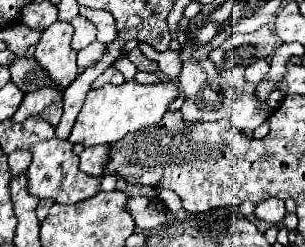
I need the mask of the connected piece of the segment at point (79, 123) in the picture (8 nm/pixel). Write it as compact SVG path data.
M124 82L120 86L106 84L98 90L90 90L68 140L72 144L82 144L82 146L118 142L128 132L154 126L158 120L162 120L164 112L168 110L168 104L176 96L178 96L178 88L174 82L160 82L160 84Z

